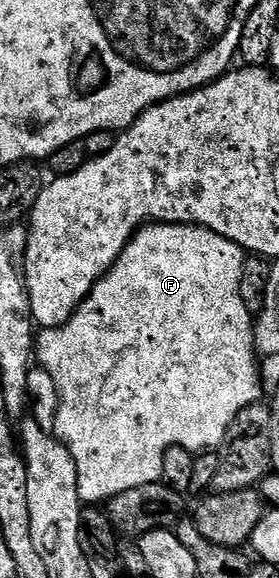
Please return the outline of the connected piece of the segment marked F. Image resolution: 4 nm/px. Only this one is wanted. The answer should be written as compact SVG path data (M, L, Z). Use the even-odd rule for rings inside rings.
M152 222L141 226L130 243L124 248L124 252L120 252L120 256L116 260L116 264L112 264L112 268L95 284L92 292L82 301L76 308L76 312L62 326L57 326L51 330L43 329L36 338L36 362L39 367L46 370L48 375L52 376L55 381L56 392L58 393L58 411L55 414L55 428L53 433L58 441L63 442L68 448L68 452L72 456L72 460L76 460L76 468L78 469L78 494L82 497L83 503L86 504L102 504L107 500L114 498L118 494L128 492L132 488L140 488L144 484L152 484L153 482L162 481L162 473L164 472L164 456L174 446L182 446L185 450L191 452L210 452L215 448L221 447L226 442L226 433L232 424L232 420L236 420L236 416L244 408L248 408L251 404L259 401L263 396L262 382L258 379L258 361L259 355L256 353L254 345L254 324L255 319L252 317L251 307L246 305L246 301L242 298L242 273L246 267L247 251L241 246L237 246L232 240L228 240L224 236L220 236L216 232L212 232L206 226L185 226L179 222Z

